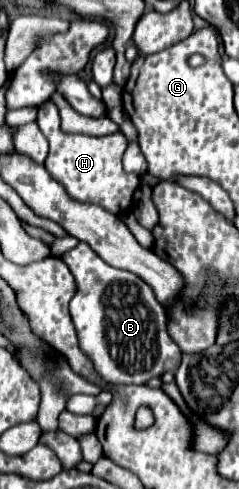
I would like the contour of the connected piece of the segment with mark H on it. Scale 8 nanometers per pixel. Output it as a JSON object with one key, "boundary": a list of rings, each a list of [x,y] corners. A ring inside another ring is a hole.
{"boundary":[[[52,100],[38,108],[36,124],[50,142],[50,152],[44,166],[74,200],[100,204],[102,208],[114,214],[130,210],[132,194],[138,186],[138,174],[126,174],[122,168],[122,156],[126,152],[124,134],[110,134],[102,138],[84,134],[64,134],[60,130],[58,108],[52,104]]]}

